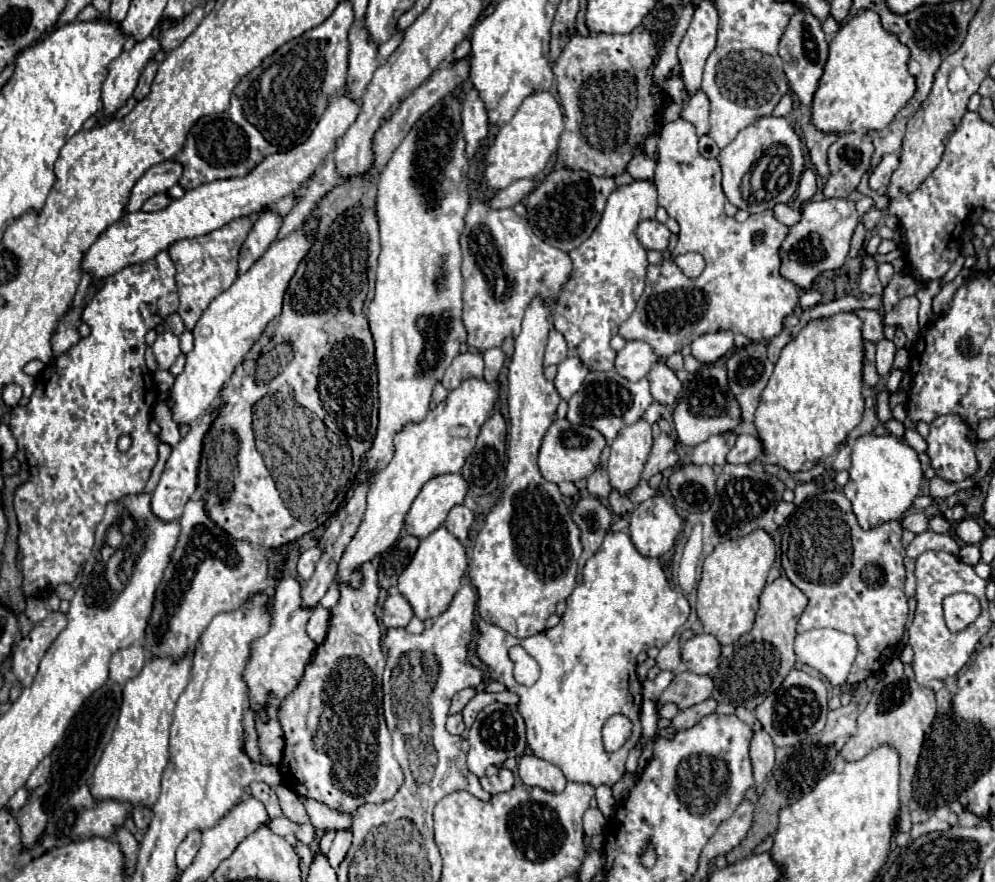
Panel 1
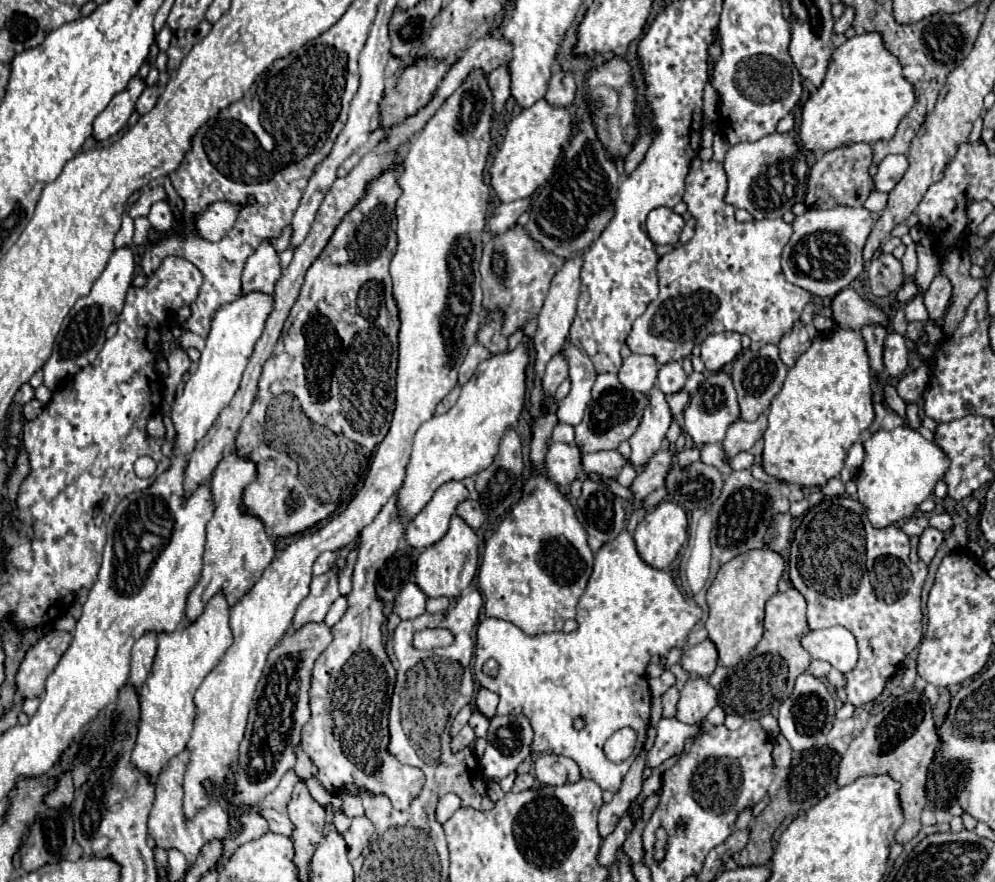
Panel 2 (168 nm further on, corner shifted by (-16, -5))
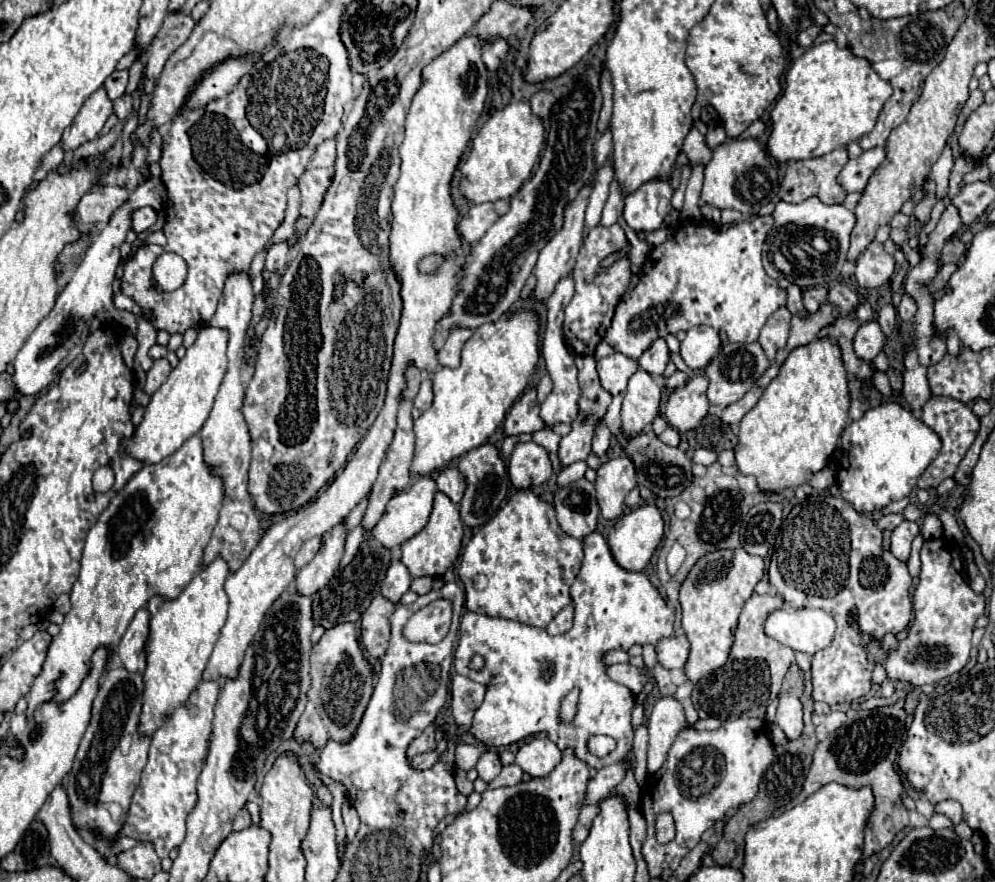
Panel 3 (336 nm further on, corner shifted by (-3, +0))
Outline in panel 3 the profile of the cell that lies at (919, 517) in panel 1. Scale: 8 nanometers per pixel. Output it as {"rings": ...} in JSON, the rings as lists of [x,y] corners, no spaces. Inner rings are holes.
{"rings":[[[887,514],[887,516],[881,516],[879,520],[877,520],[877,526],[881,528],[881,530],[893,530],[893,528],[897,528],[899,524],[903,522],[903,516],[901,514]]]}

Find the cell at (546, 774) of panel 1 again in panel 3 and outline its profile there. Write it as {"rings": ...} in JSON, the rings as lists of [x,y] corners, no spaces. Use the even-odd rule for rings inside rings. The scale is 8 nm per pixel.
{"rings":[[[535,736],[529,742],[525,742],[517,754],[515,762],[529,774],[529,776],[547,776],[557,764],[559,764],[561,750],[555,742],[551,742],[547,736]]]}

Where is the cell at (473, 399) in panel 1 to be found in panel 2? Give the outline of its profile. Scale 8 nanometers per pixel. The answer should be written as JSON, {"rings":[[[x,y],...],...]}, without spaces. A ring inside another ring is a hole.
{"rings":[[[522,343],[514,351],[508,351],[500,357],[490,357],[490,359],[482,361],[478,365],[476,373],[472,375],[472,379],[462,385],[462,393],[460,393],[456,405],[450,411],[446,411],[444,415],[434,415],[430,421],[420,425],[420,429],[416,431],[416,435],[412,439],[412,457],[406,467],[404,483],[396,495],[396,507],[402,517],[408,517],[408,519],[416,517],[428,505],[428,501],[432,499],[434,491],[440,485],[444,485],[448,481],[462,481],[466,477],[472,477],[472,475],[484,471],[492,463],[492,457],[496,455],[502,435],[506,433],[506,429],[510,425],[514,425],[518,421],[520,411],[524,407],[526,365],[528,365],[528,353]]]}

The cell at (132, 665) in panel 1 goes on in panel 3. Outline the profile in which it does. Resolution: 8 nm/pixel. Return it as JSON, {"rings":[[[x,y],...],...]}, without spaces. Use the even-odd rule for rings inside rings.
{"rings":[[[137,610],[125,636],[119,642],[117,654],[123,666],[131,672],[143,672],[147,666],[147,640],[149,640],[149,610]]]}

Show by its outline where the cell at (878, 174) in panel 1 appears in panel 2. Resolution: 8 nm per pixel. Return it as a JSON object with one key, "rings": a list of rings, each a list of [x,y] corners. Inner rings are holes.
{"rings":[[[888,155],[878,165],[878,173],[876,173],[876,179],[874,179],[876,191],[890,193],[896,187],[896,183],[902,179],[906,169],[908,169],[908,159],[904,155]]]}

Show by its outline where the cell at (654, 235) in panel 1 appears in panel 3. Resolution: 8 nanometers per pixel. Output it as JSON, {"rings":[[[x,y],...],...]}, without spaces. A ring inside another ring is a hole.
{"rings":[[[655,178],[629,192],[623,198],[623,218],[635,232],[653,232],[661,228],[663,218],[671,210],[671,180]]]}

